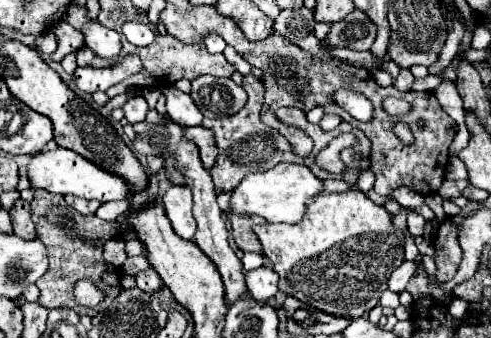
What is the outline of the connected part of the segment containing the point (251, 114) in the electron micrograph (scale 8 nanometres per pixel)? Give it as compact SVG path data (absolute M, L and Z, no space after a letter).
M247 75L247 77L243 79L243 89L247 91L249 99L247 99L247 105L245 105L239 113L235 113L235 115L231 115L231 117L219 117L219 119L205 119L205 121L203 121L203 127L209 127L209 129L215 131L217 147L219 147L217 161L215 161L215 165L213 165L213 169L211 169L211 175L213 175L213 183L215 183L217 193L221 193L221 191L233 191L235 185L239 185L239 181L241 181L245 175L249 175L249 173L259 173L259 171L267 171L267 169L275 167L275 165L281 163L281 161L287 161L287 163L303 163L303 165L307 165L317 177L323 177L323 179L331 177L327 171L321 171L321 169L315 165L315 155L317 155L321 149L325 149L325 147L331 143L331 139L337 137L339 133L351 131L351 133L357 135L357 129L355 129L353 125L349 125L349 123L341 123L341 125L339 125L337 129L333 129L333 131L323 131L319 125L313 125L313 123L307 121L303 109L297 109L297 121L303 121L303 129L305 129L305 131L311 135L311 139L315 141L313 151L311 151L307 157L299 157L299 155L293 153L291 143L289 143L283 135L279 135L279 131L269 129L269 125L265 125L265 123L261 121L261 117L259 117L261 107L263 107L263 97L265 97L265 85L263 85L263 81L261 81L259 77L255 77L255 75Z

